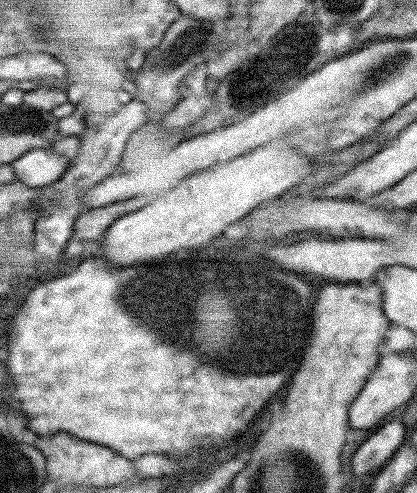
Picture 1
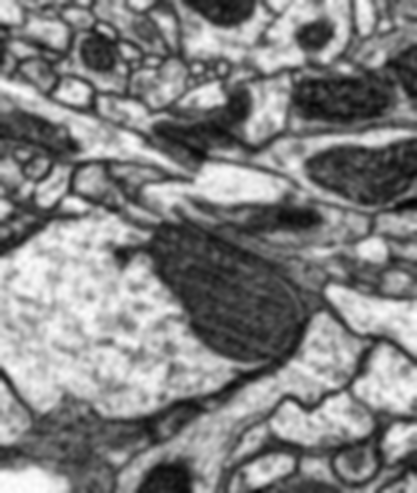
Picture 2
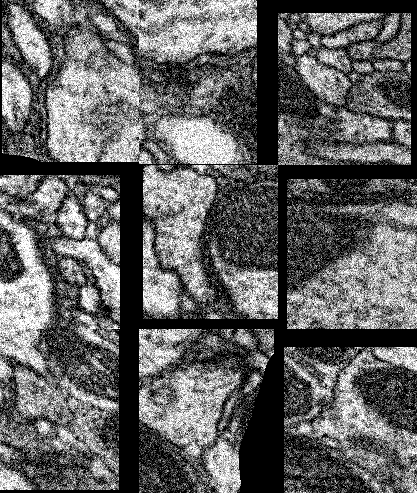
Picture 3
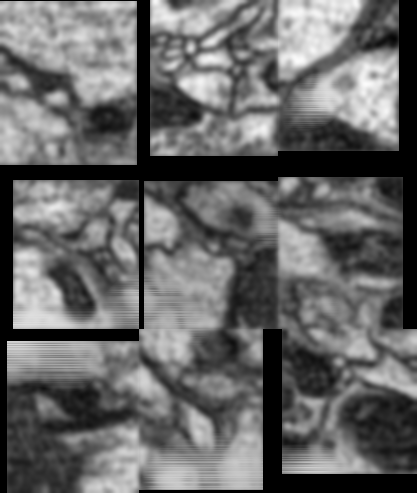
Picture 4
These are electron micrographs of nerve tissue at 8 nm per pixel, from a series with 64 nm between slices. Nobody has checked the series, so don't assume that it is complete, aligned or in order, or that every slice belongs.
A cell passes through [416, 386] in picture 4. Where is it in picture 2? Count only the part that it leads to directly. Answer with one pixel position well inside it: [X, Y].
[210, 96]

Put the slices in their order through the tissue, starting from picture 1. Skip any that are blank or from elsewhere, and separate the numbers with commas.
1, 2, 3, 4

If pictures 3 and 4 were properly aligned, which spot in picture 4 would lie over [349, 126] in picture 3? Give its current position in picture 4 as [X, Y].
[231, 127]

